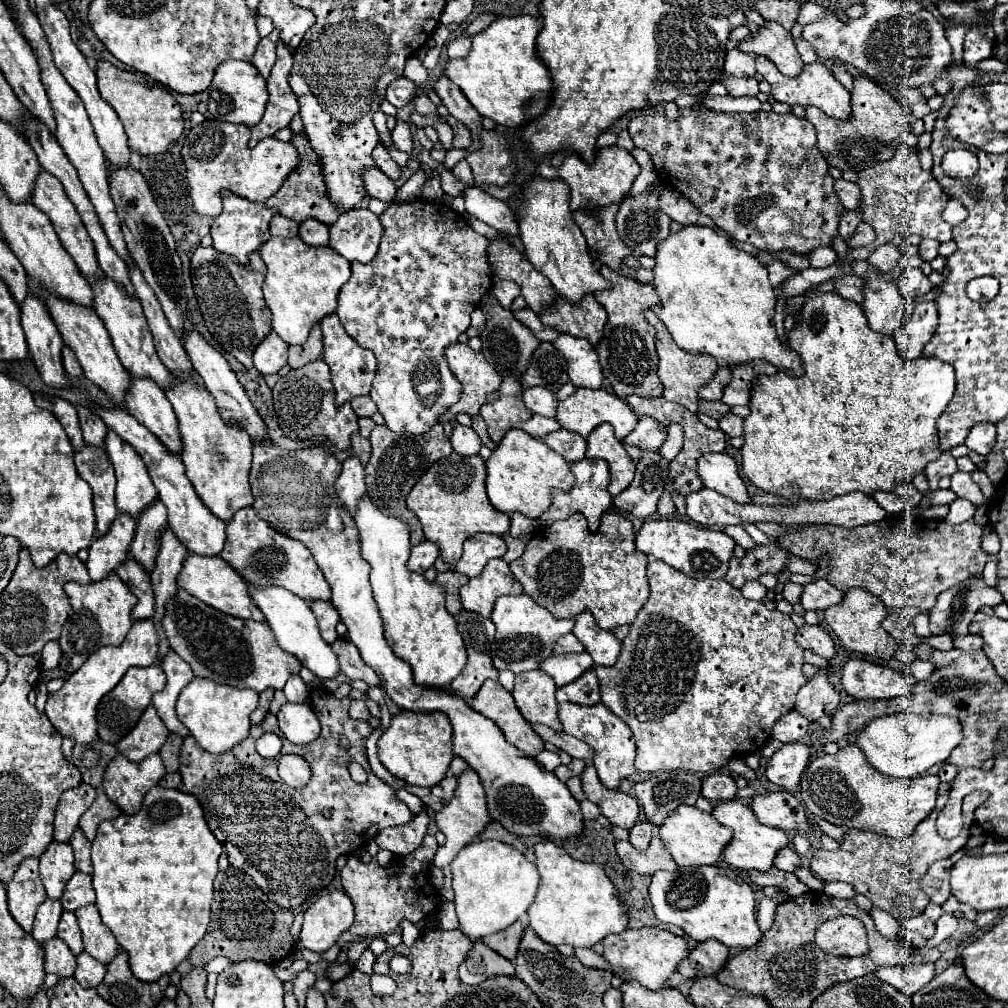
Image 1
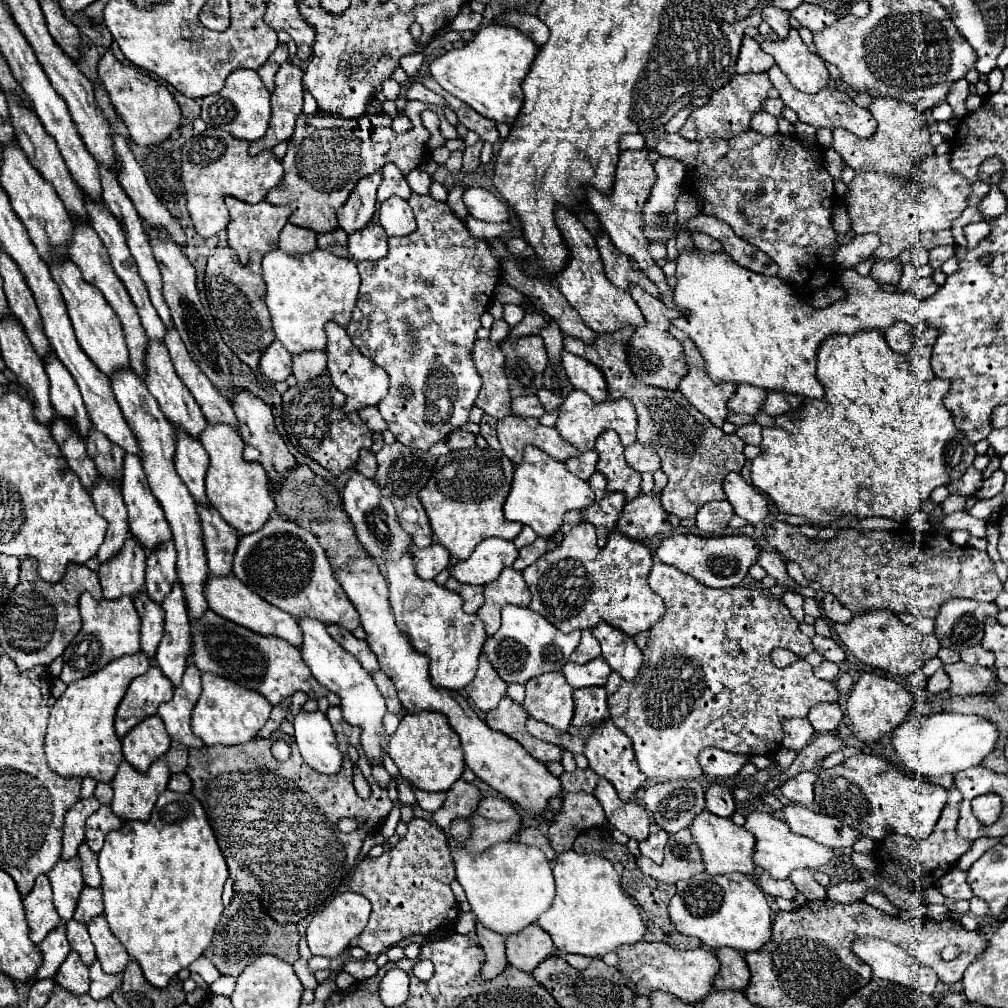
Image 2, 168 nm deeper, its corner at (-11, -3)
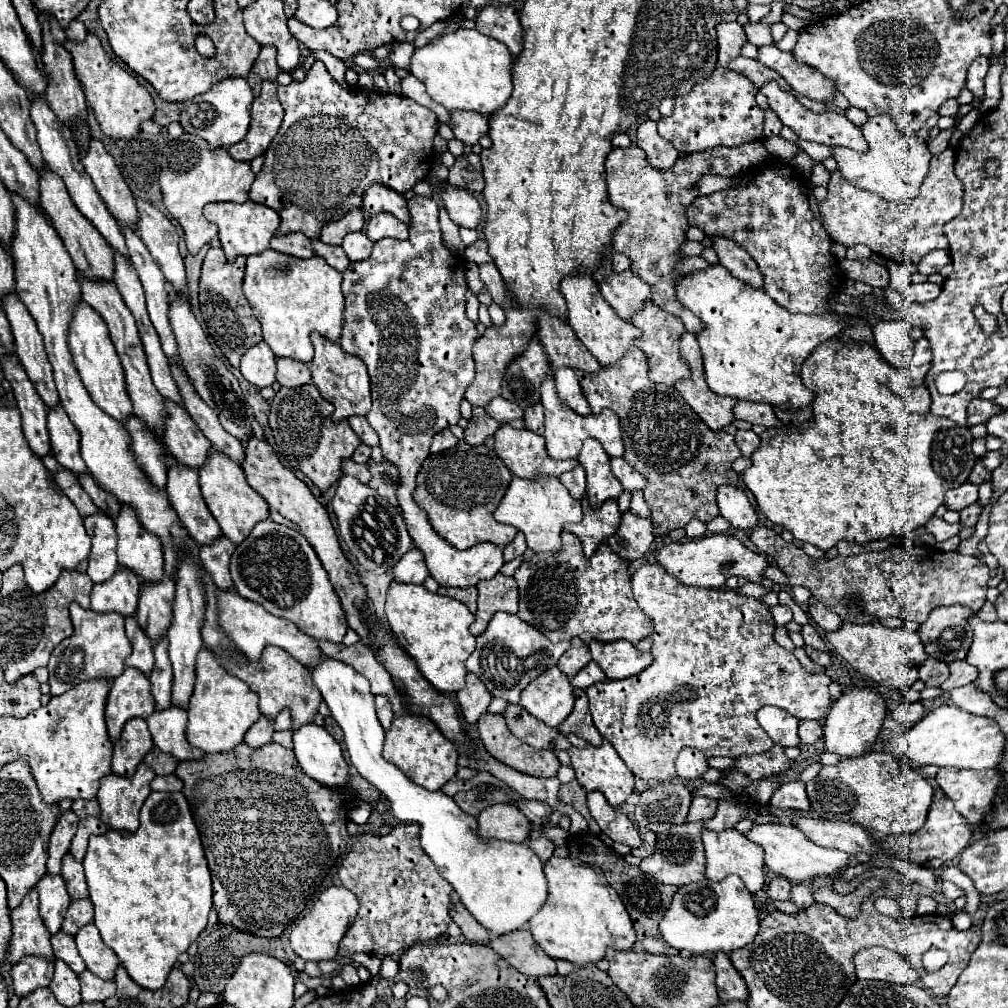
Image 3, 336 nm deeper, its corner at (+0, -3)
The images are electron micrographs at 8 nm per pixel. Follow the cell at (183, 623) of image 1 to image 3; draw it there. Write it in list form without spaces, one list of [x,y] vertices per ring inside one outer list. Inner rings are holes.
[[[268,646],[260,658],[260,662],[250,662],[244,654],[242,654],[242,664],[234,664],[228,662],[222,656],[216,656],[226,670],[232,676],[238,676],[240,680],[244,680],[252,692],[256,692],[260,696],[260,712],[266,718],[276,718],[276,714],[284,708],[288,708],[292,712],[292,730],[298,730],[304,724],[310,724],[314,720],[314,716],[318,714],[318,706],[322,702],[322,696],[318,692],[318,688],[314,688],[310,670],[300,664],[298,660],[294,660],[288,652],[284,652],[282,648],[276,646]],[[308,670],[308,672],[306,672]]]

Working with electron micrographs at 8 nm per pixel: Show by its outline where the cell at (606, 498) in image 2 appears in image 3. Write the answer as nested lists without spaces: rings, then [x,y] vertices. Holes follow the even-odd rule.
[[[584,496],[582,508],[584,508],[584,520],[580,524],[566,524],[564,530],[572,532],[574,536],[580,538],[580,542],[584,546],[584,554],[590,558],[596,552],[596,548],[618,530],[622,514],[614,500],[606,500],[598,510],[594,510],[594,508],[590,508],[590,504]]]

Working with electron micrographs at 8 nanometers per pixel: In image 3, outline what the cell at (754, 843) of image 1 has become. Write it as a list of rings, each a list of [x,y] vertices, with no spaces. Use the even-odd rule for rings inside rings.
[[[754,824],[752,830],[746,834],[748,840],[762,846],[766,852],[766,866],[776,872],[778,876],[788,878],[790,882],[804,882],[804,880],[818,880],[826,876],[834,876],[848,868],[850,856],[846,852],[822,848],[814,844],[800,828],[786,826],[786,824]]]

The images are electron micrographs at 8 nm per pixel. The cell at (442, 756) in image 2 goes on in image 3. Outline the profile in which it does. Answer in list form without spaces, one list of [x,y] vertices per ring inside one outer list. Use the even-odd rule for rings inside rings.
[[[402,714],[396,716],[392,728],[386,732],[384,758],[398,766],[414,784],[426,790],[440,790],[450,778],[456,776],[458,770],[458,750],[456,746],[442,736],[438,726],[426,716]]]

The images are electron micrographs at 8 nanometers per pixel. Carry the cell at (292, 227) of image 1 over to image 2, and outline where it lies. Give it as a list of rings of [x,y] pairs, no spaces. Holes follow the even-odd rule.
[[[285,224],[279,238],[279,248],[289,254],[307,254],[317,248],[315,244],[315,232],[309,232],[309,228],[297,228],[293,224]]]

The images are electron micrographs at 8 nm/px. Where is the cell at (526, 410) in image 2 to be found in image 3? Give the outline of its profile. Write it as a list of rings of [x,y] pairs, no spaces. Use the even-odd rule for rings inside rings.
[[[500,396],[494,398],[494,400],[490,400],[490,404],[486,406],[486,412],[488,412],[488,416],[492,416],[500,424],[516,420],[516,418],[522,418],[522,414],[524,414],[518,404],[508,402],[508,400],[500,398]]]

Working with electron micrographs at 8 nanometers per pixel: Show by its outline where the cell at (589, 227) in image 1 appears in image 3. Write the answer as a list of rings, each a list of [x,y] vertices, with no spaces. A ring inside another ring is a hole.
[[[626,270],[624,274],[612,274],[606,282],[602,282],[600,294],[622,320],[630,320],[650,299],[650,287]]]

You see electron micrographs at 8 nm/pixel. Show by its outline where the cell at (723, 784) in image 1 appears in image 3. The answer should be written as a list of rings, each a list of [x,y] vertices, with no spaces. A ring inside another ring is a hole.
[[[702,796],[692,798],[692,804],[690,804],[690,812],[688,812],[686,822],[700,822],[700,820],[712,818],[714,812],[716,812],[716,804],[718,802],[714,798],[702,798]]]

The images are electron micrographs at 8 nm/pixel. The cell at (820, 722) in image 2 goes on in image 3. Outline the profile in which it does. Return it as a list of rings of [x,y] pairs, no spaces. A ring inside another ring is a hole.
[[[802,720],[798,726],[798,738],[800,744],[814,744],[822,738],[822,726],[816,720]]]

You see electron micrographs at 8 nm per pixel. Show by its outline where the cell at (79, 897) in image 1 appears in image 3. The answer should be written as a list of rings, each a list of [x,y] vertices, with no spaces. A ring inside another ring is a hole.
[[[86,898],[86,900],[76,900],[70,904],[66,916],[64,916],[64,924],[62,924],[62,930],[70,936],[76,936],[76,932],[84,926],[84,924],[90,924],[94,920],[94,908],[92,908],[92,902]]]

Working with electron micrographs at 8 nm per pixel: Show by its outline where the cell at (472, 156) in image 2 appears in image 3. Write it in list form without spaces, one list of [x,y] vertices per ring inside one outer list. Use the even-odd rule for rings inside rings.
[[[470,152],[470,154],[462,154],[460,158],[456,158],[456,162],[448,174],[448,184],[466,188],[470,192],[482,192],[484,178],[482,178],[480,156]]]

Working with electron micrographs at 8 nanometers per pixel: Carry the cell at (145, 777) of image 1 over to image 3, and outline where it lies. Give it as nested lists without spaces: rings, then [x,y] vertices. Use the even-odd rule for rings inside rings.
[[[140,764],[132,778],[116,774],[102,778],[96,796],[100,804],[100,820],[112,830],[136,832],[140,826],[138,814],[150,794],[150,782],[154,776],[156,774],[146,764]]]

